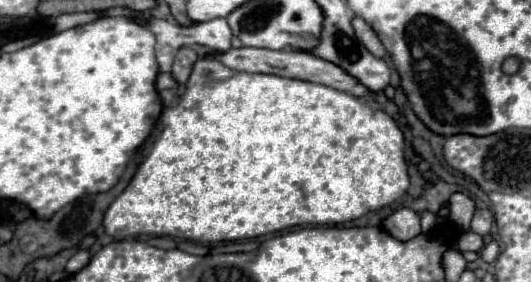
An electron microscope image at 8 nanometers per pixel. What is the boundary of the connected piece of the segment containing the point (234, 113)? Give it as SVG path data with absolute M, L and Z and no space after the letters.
M198 59L192 75L186 83L186 93L180 97L180 103L164 109L162 113L162 133L154 143L150 155L142 161L130 185L120 193L108 211L104 213L104 231L115 240L123 240L128 235L170 236L177 241L196 241L196 243L218 243L218 241L236 241L236 239L254 239L266 233L282 231L299 226L339 226L351 222L368 211L382 209L384 205L400 199L408 189L408 169L404 161L404 135L394 123L390 115L382 109L374 109L372 105L356 99L350 93L336 91L326 85L300 81L300 79L284 79L278 75L264 73L234 73L230 79L222 81L222 63L214 59Z

